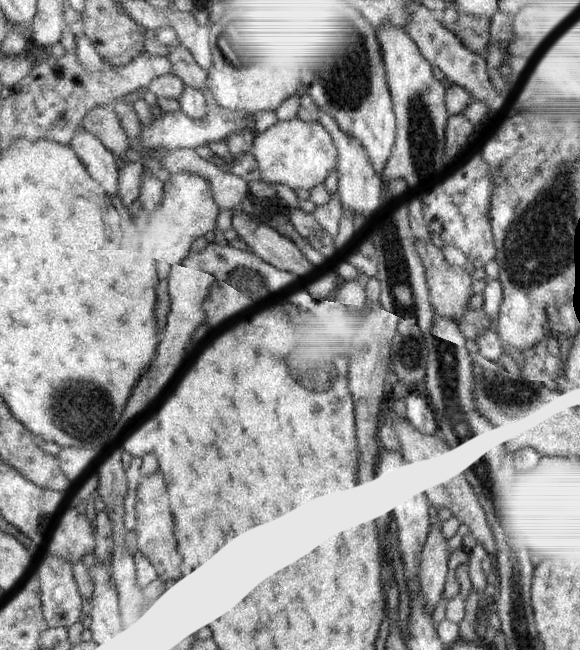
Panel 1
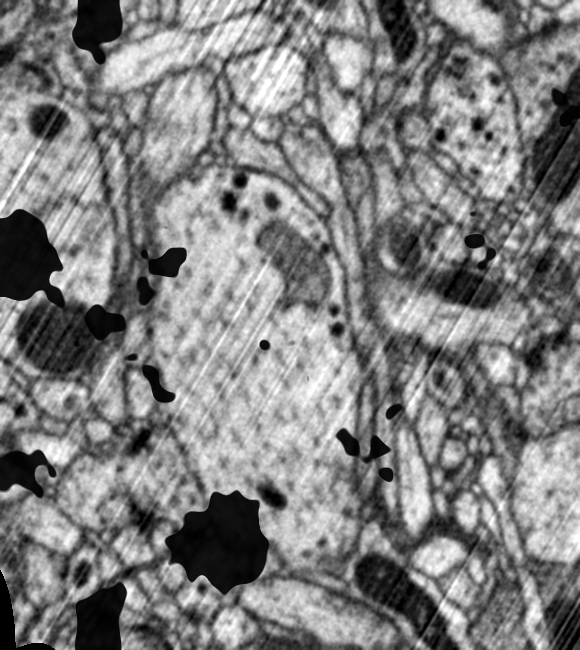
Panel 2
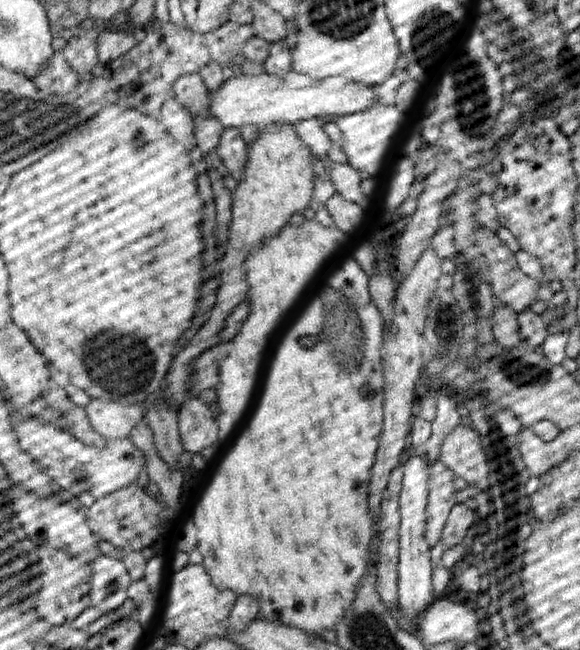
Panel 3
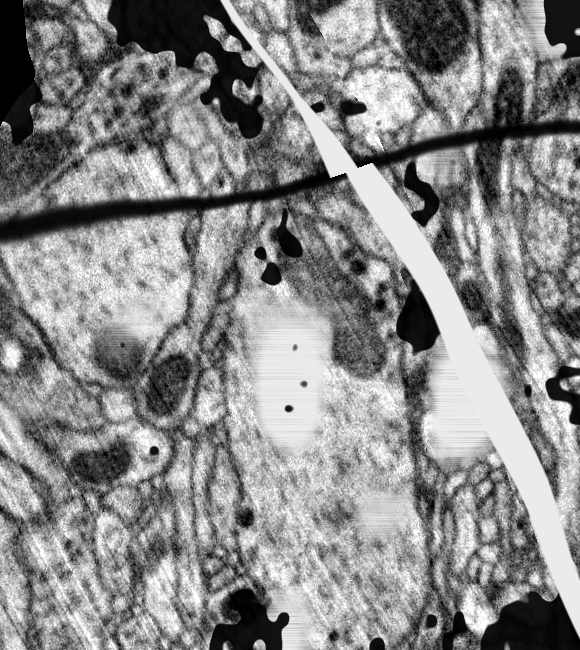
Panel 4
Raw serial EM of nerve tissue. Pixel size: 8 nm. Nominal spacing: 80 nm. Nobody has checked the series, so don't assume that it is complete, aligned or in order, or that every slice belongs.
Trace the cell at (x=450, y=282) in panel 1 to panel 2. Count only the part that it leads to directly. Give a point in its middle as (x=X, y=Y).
(x=440, y=191)

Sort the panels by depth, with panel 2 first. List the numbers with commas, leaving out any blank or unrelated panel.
2, 3, 1, 4

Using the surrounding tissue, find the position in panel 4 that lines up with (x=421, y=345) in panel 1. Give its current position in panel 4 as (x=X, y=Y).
(x=482, y=279)

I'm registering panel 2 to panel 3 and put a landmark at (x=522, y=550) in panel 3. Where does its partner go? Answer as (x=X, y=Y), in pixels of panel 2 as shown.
(x=522, y=471)

